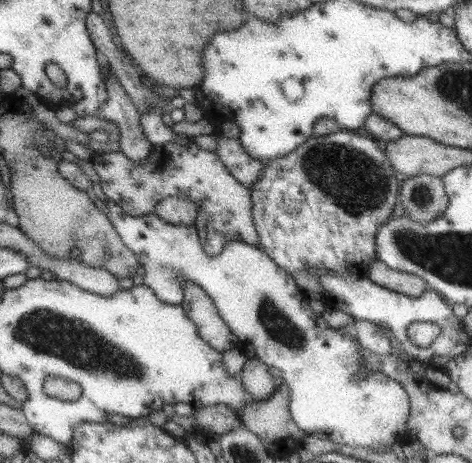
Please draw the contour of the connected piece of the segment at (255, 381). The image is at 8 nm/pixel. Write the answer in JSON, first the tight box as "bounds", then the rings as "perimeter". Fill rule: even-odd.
{"bounds":[238,358,276,401],"perimeter":[[[248,358],[238,376],[247,398],[251,401],[264,401],[276,389],[268,366],[255,358]]]}

